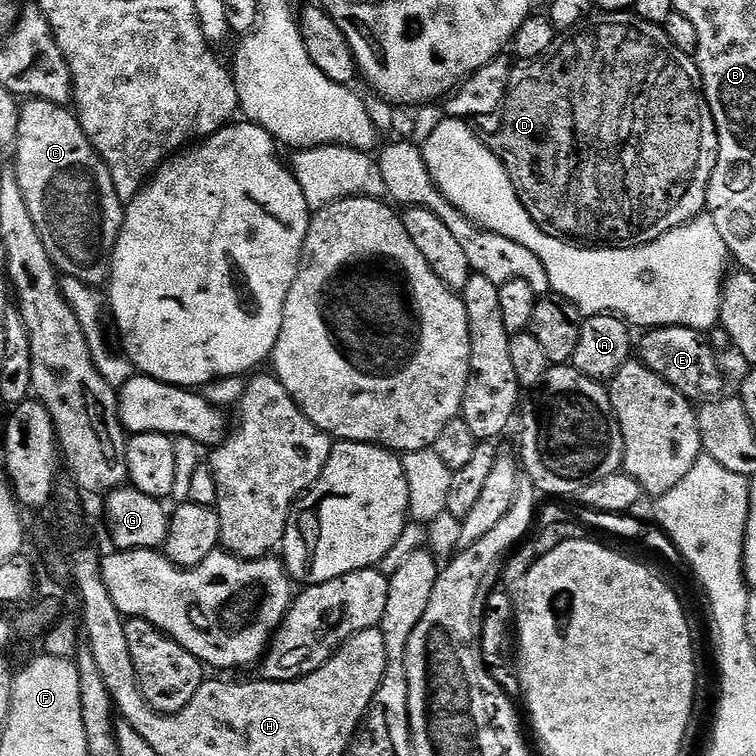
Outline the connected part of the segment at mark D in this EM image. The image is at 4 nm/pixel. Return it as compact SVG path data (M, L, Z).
M628 10L623 12L604 12L600 14L600 17L598 16L599 15L581 24L579 28L574 28L570 32L563 33L563 35L552 43L550 50L545 56L541 56L538 60L524 62L519 66L513 67L512 73L510 74L510 86L508 87L506 98L504 99L504 107L501 108L498 113L500 129L497 130L496 137L490 140L490 147L492 151L496 153L499 160L503 162L504 168L510 174L512 184L516 187L516 193L520 195L522 206L528 211L530 218L534 218L536 225L546 234L550 234L559 240L575 242L581 246L635 246L637 244L652 244L658 237L664 236L675 228L681 228L682 225L687 224L688 221L694 219L695 216L701 215L702 209L707 205L708 183L714 174L714 166L718 158L718 150L720 149L718 130L716 129L714 118L710 114L708 100L704 97L704 83L700 80L700 71L698 70L695 59L676 49L674 42L672 42L664 32L663 27L644 21L638 15Z

